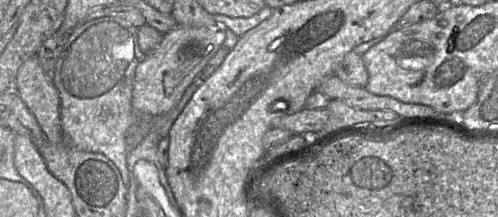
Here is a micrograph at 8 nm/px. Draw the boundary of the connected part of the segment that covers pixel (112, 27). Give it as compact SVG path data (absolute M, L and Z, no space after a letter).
M112 16L81 23L70 32L52 78L59 94L62 140L78 150L105 155L117 166L126 185L130 146L148 135L156 135L158 139L167 137L173 123L202 83L192 83L170 111L135 119L131 106L135 71L147 55L138 46L137 30L130 22Z

